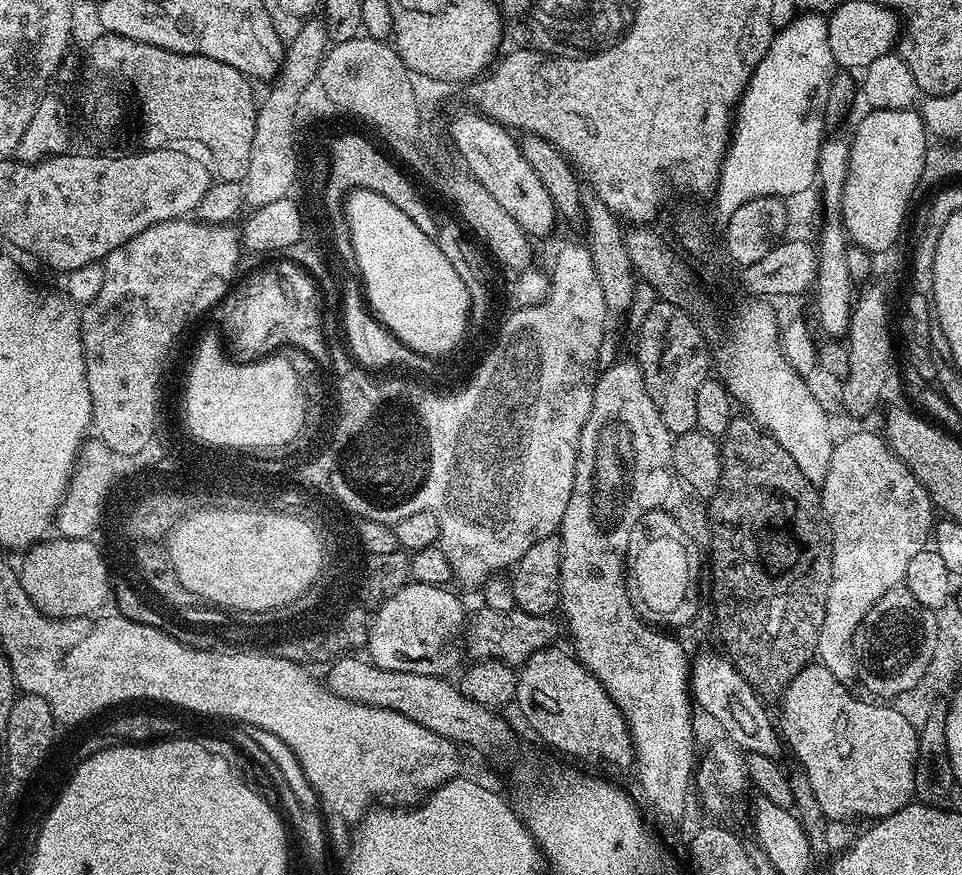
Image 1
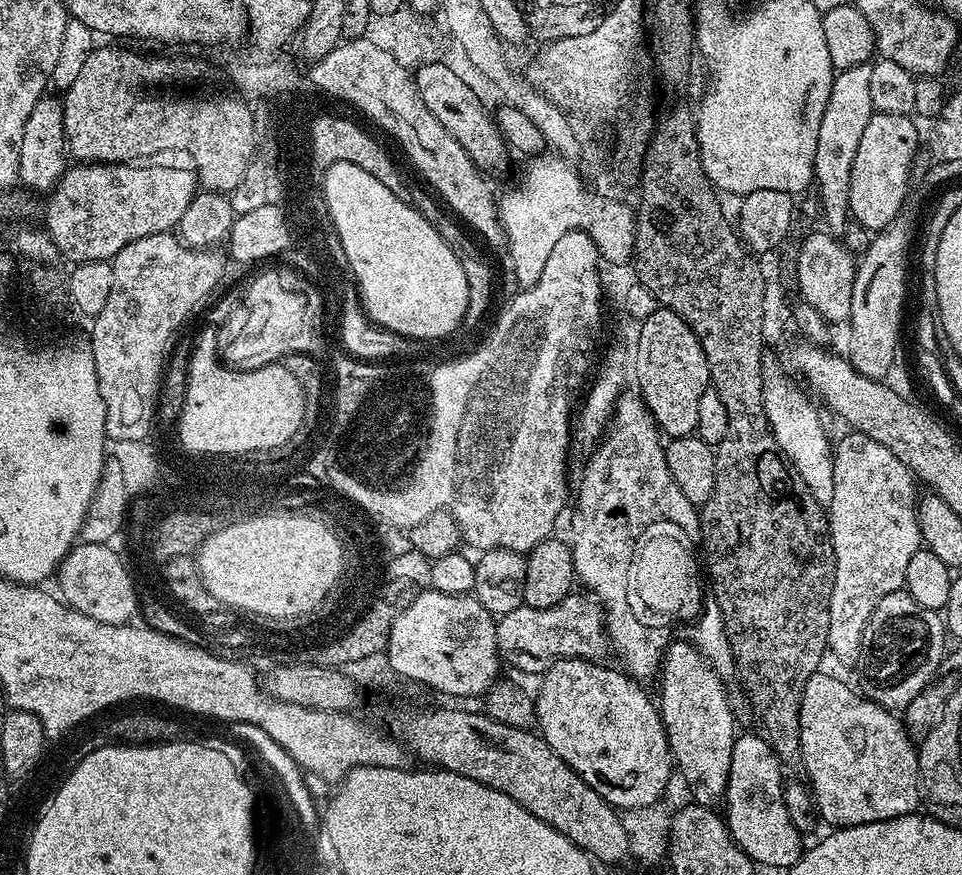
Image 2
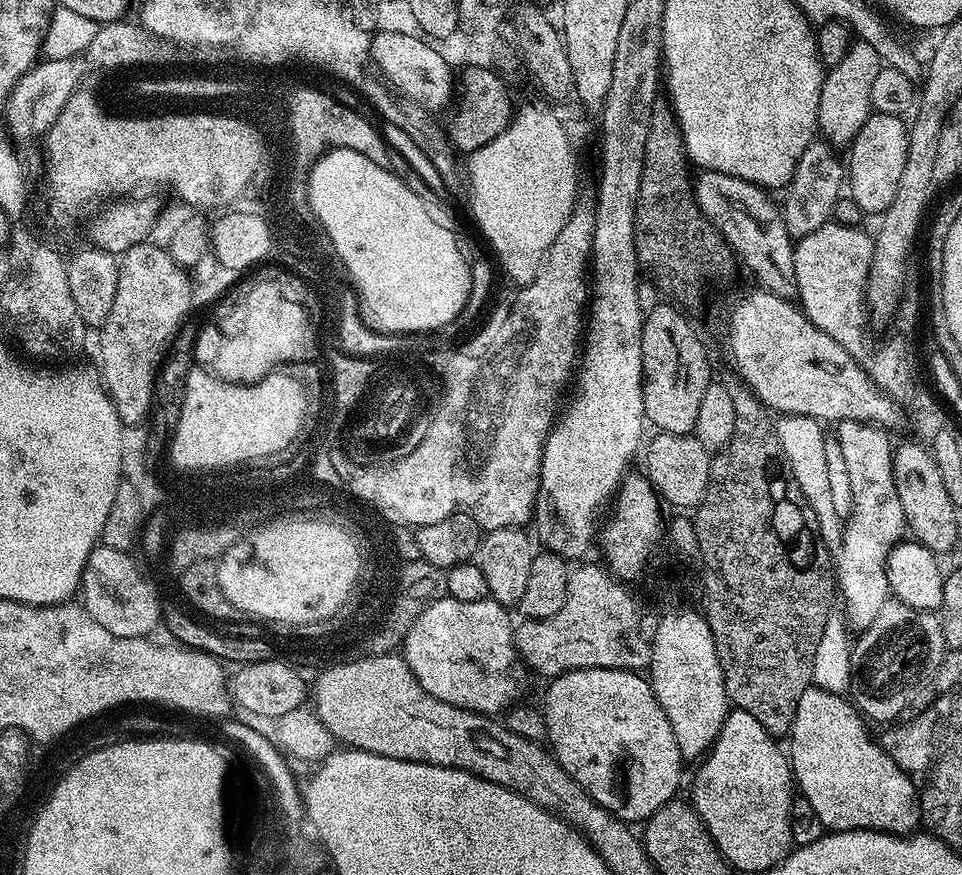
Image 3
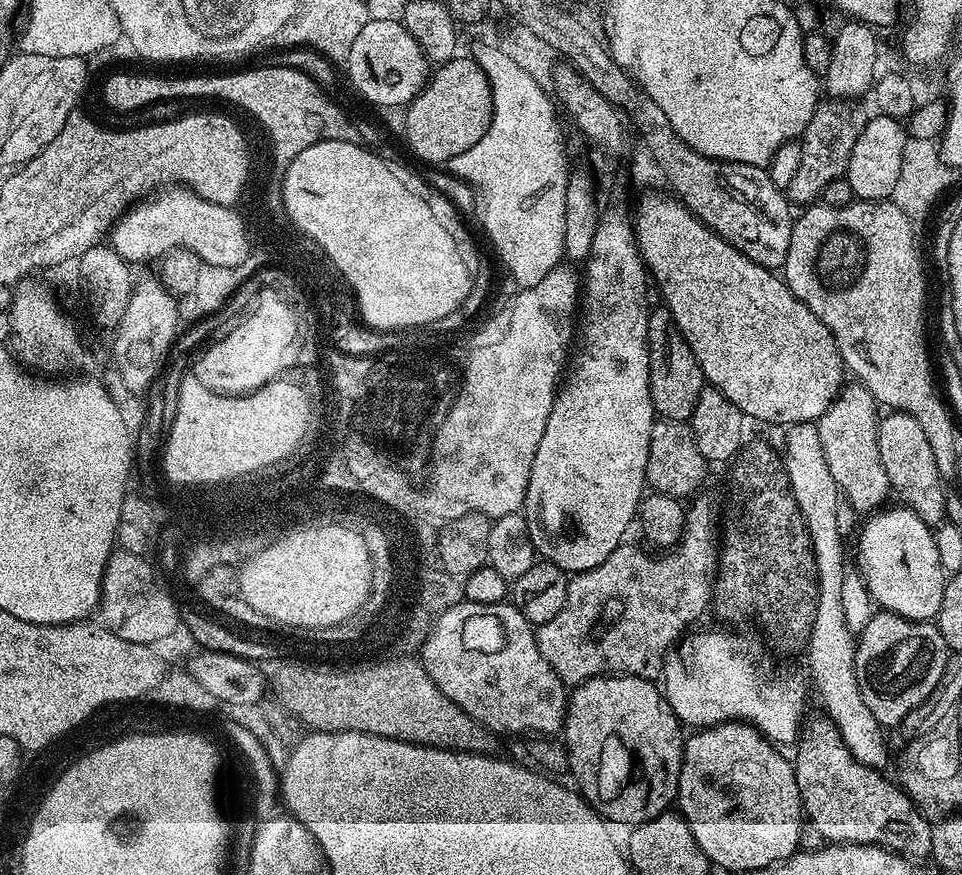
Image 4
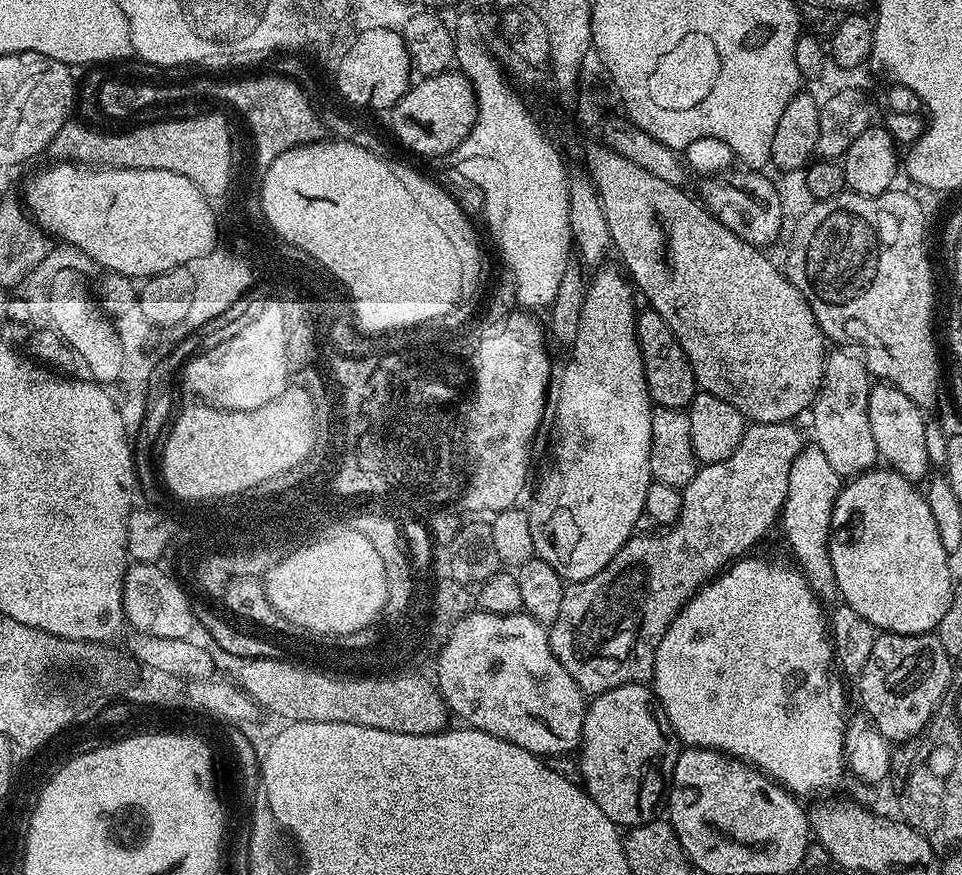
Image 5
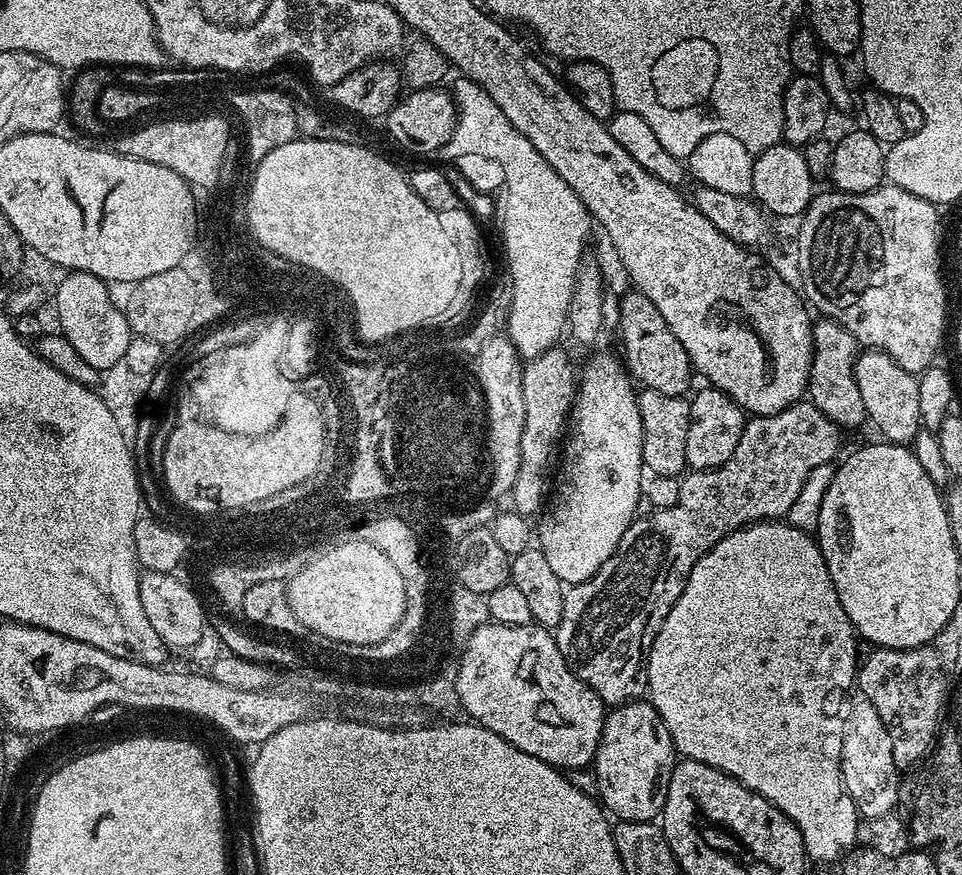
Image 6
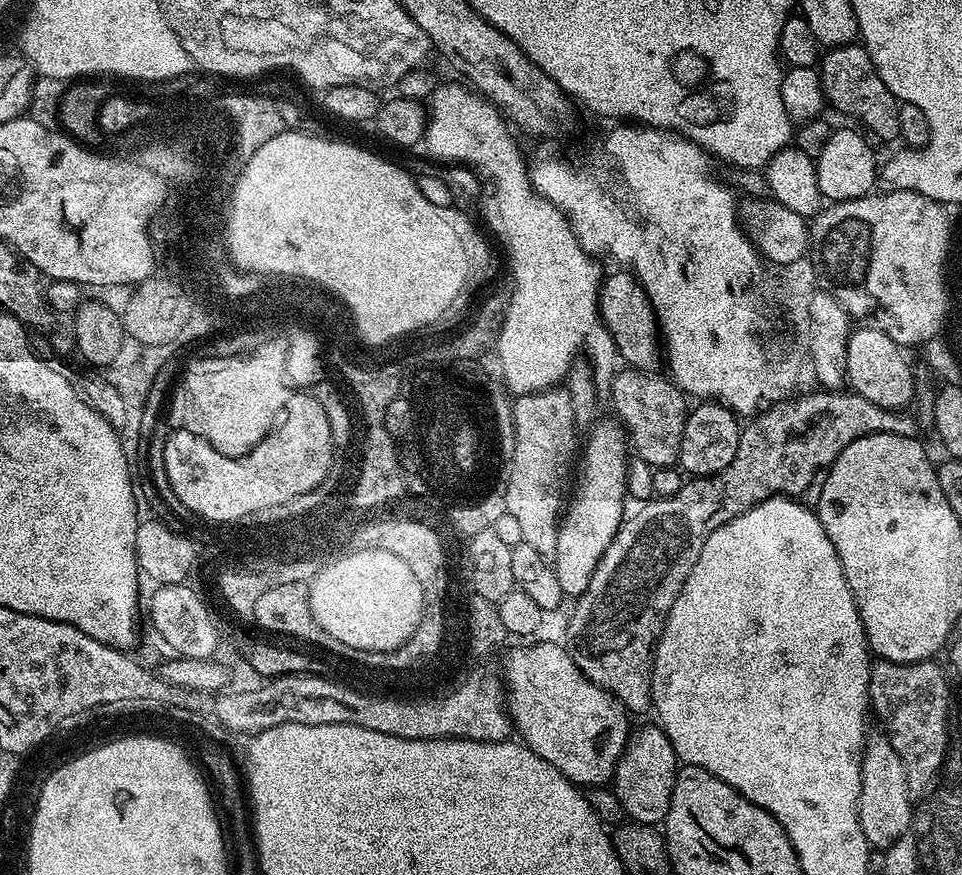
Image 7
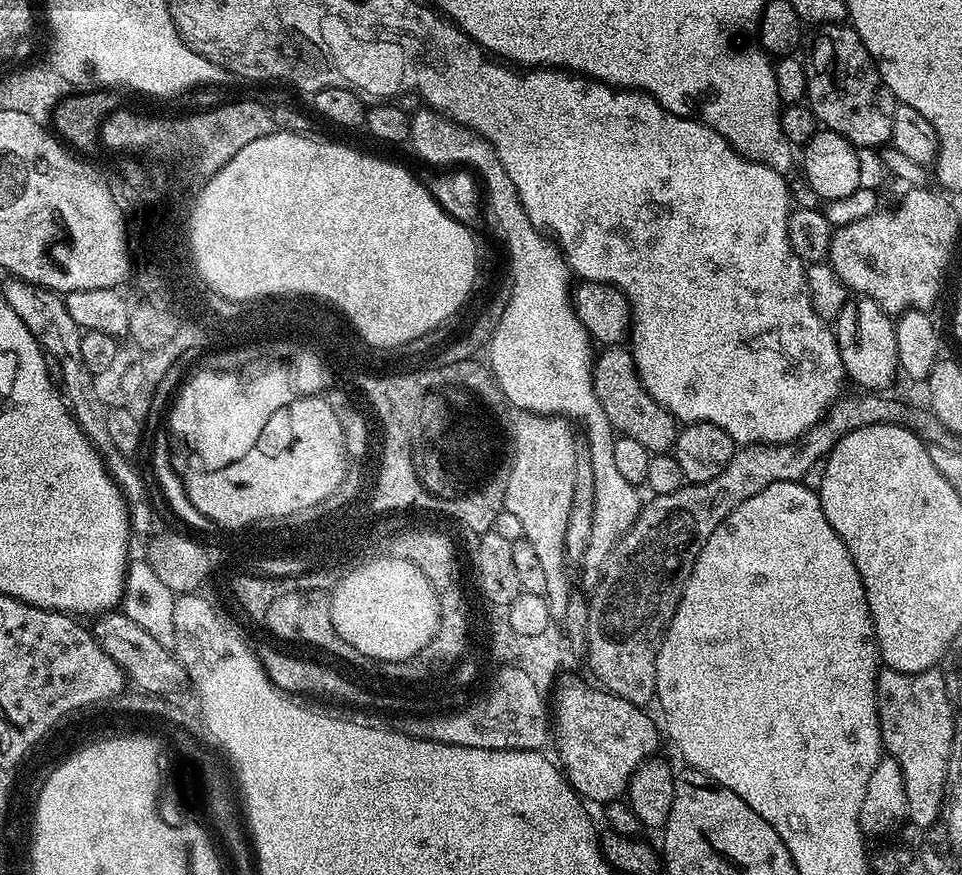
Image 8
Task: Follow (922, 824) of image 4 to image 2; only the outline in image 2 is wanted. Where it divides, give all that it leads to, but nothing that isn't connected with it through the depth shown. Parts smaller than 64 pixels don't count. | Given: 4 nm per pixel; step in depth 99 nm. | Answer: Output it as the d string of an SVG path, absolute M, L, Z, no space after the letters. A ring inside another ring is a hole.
M827 670L815 672L806 682L800 707L800 737L802 762L808 772L806 780L815 799L819 819L832 824L828 826L849 828L893 820L913 815L921 807L918 748L905 727L905 721L869 700L867 695L860 693L859 696L846 681L831 676Z

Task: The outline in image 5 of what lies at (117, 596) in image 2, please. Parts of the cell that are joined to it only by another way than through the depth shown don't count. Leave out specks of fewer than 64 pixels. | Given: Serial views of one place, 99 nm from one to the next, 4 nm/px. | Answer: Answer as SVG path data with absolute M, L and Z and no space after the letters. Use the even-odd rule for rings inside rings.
M132 562L125 568L122 606L127 627L136 632L148 632L158 638L189 639L193 635L192 628L194 629L193 601L190 596L188 600L187 594L180 589L179 582L174 577L167 576L160 567L159 563Z

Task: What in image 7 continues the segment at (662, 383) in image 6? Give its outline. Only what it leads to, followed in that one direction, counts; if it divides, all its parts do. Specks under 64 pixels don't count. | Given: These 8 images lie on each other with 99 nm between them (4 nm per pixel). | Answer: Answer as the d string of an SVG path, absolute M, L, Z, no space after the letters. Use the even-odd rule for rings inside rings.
M616 270L616 271L620 271L620 272L612 272L609 274L609 276L607 273L607 275L603 277L603 280L600 286L600 295L598 297L598 311L600 314L601 321L605 326L607 326L608 332L610 333L610 335L612 335L612 340L616 344L616 350L617 350L619 359L623 361L623 363L627 365L627 367L639 368L641 370L655 369L657 367L655 364L658 362L661 363L661 360L662 360L662 341L660 339L660 330L656 322L656 311L654 310L654 306L650 302L650 298L646 294L646 290L642 287L642 285L640 285L639 282L637 282L636 277L633 276L632 273L627 270Z

